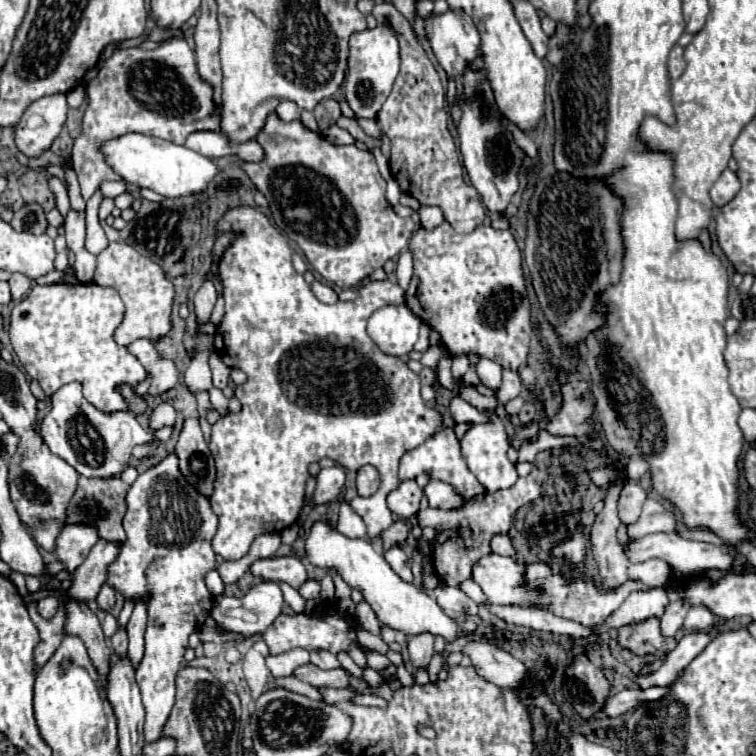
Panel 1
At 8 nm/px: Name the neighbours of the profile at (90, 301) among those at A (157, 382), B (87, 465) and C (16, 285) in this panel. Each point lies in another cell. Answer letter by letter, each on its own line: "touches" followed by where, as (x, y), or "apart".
A: touches (136, 358)
B: touches (87, 399)
C: touches (24, 295)

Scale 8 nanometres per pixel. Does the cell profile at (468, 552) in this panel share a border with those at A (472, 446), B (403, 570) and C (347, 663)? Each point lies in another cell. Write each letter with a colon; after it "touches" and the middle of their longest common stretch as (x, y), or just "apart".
A: touches (503, 488)
B: apart
C: apart

